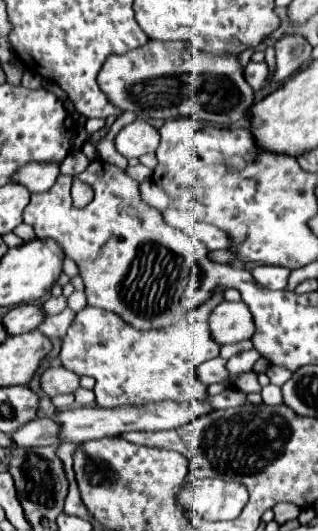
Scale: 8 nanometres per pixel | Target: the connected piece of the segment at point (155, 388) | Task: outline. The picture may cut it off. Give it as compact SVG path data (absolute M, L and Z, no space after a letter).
M216 287L206 303L190 311L180 323L160 331L136 331L134 327L128 327L124 319L118 319L116 313L86 307L76 315L64 337L60 361L66 369L96 379L94 393L100 407L136 405L162 399L176 399L180 403L204 401L208 397L208 385L198 379L196 369L220 353L220 345L208 331L208 317L222 297L224 289Z

